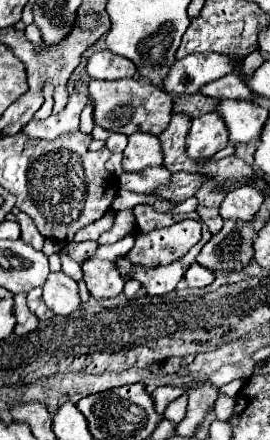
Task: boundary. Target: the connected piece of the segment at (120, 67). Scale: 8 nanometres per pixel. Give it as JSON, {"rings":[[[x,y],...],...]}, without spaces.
{"rings":[[[98,50],[88,58],[86,72],[96,80],[120,80],[132,78],[136,74],[136,66],[110,50]]]}

